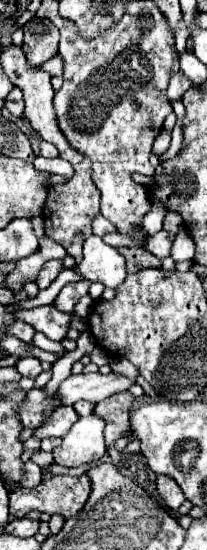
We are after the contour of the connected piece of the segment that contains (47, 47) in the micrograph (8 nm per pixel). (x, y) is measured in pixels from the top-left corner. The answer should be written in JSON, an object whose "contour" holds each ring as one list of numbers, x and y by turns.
{"contour":[[34,17,24,27,24,45,22,51,28,59,28,65,40,67,44,61,52,59,58,53,60,31,50,21]]}

